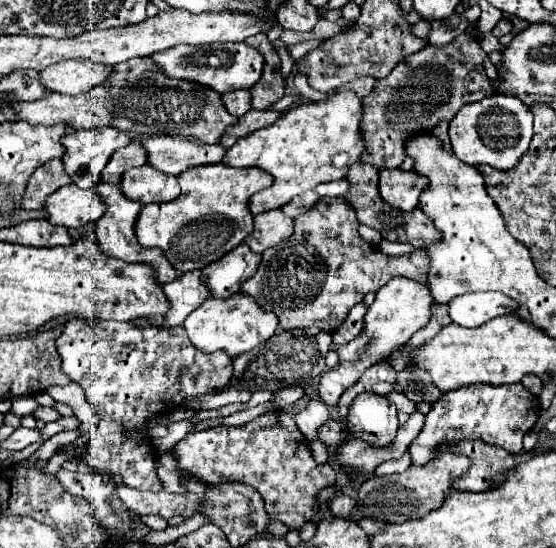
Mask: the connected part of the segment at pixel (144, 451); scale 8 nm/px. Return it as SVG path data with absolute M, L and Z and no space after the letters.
M70 317L56 341L56 347L62 357L64 375L84 389L88 403L100 417L98 427L92 433L88 463L104 473L120 475L124 485L138 491L160 491L162 481L156 473L156 451L150 443L150 437L144 429L136 429L136 425L146 425L148 419L168 413L170 409L182 405L188 397L224 391L230 387L232 379L232 357L222 349L214 353L202 353L190 343L182 325L160 329L152 325L122 321L84 321Z

